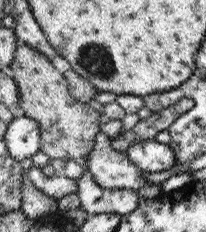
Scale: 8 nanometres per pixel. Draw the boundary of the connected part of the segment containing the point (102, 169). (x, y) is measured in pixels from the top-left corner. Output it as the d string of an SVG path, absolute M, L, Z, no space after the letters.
M102 132L96 138L95 148L87 154L85 170L93 175L93 180L106 189L131 189L138 192L145 185L153 185L143 179L139 170L123 151L115 150L110 139Z

